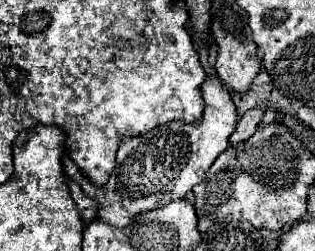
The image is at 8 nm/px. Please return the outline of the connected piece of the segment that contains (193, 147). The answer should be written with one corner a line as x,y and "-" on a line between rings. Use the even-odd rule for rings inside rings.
207,78
201,88
205,96
203,118
195,124
185,124
179,120
169,122
143,136
125,140
119,146
117,164
109,178
111,184
105,184
103,188
93,188
91,182
73,164
73,160
69,156
63,156
65,176
75,180
81,186
83,194
99,204
97,220
125,228
137,214
157,210
173,200
183,200
197,184
203,182
205,172
215,162
215,158
229,148
229,136
233,134
239,116
229,98
229,92
219,78

